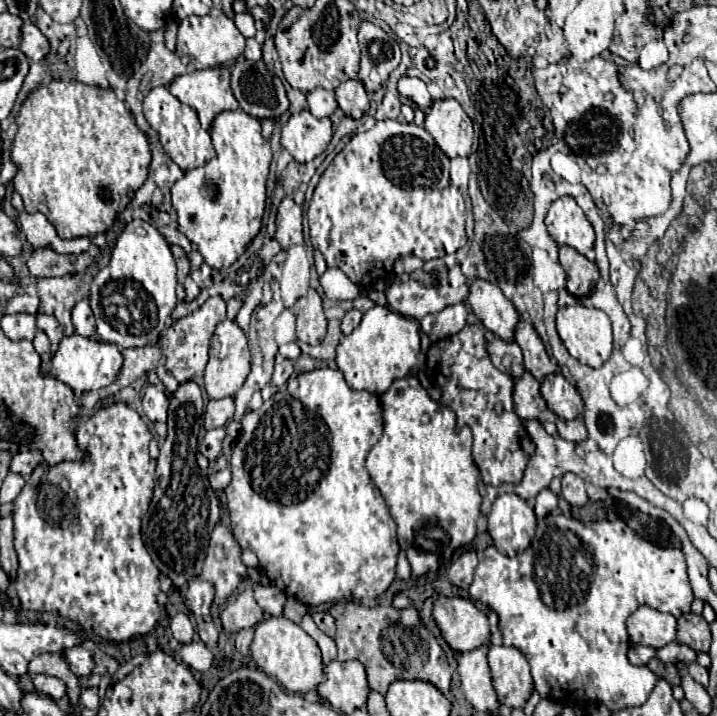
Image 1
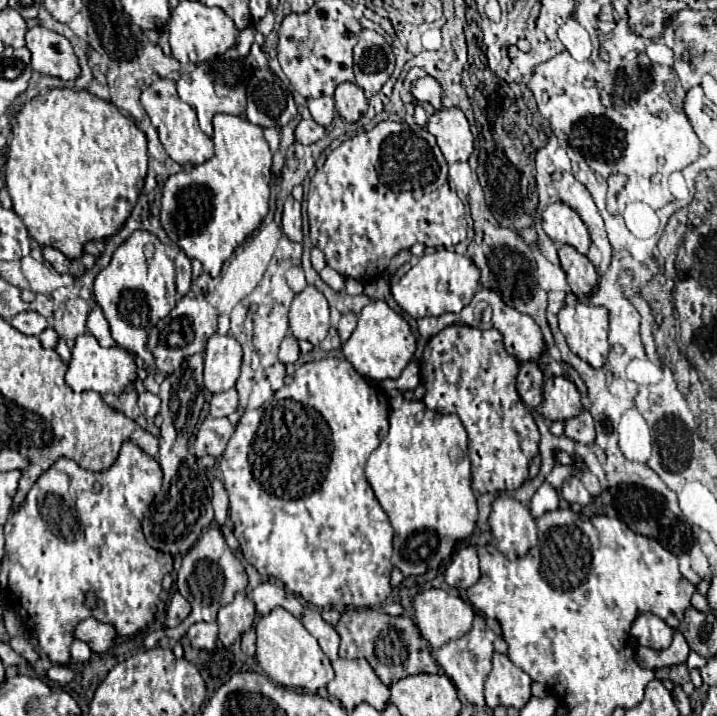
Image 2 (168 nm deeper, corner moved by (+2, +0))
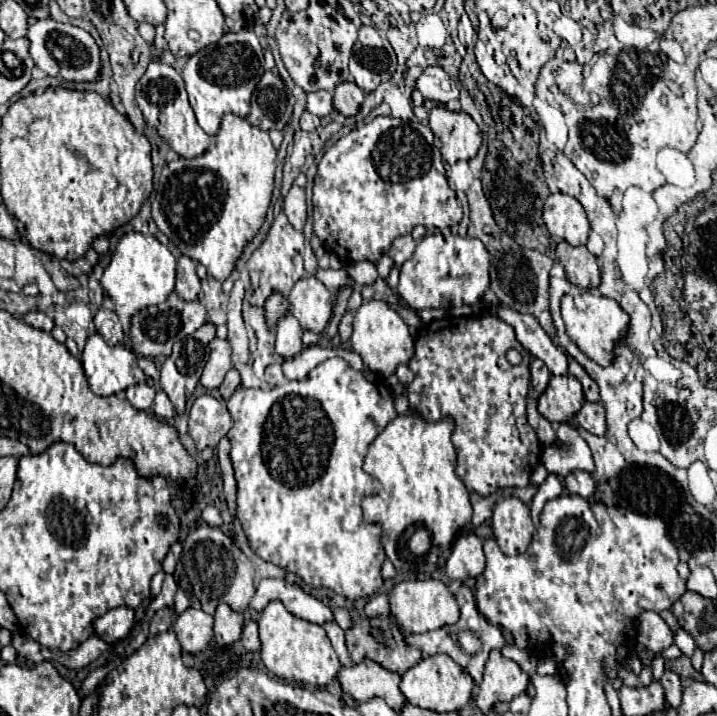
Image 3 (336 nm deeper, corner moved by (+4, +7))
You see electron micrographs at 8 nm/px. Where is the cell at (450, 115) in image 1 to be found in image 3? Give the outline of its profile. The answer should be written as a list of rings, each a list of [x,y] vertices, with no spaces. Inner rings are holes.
[[[434,107],[430,111],[430,129],[434,133],[436,147],[450,165],[476,157],[482,145],[478,125],[464,111],[454,113],[446,107]]]

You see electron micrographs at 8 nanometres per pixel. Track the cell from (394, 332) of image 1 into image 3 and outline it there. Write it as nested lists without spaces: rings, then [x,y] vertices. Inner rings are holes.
[[[384,301],[362,303],[362,307],[354,313],[354,333],[350,343],[352,349],[362,357],[364,365],[374,373],[382,373],[384,377],[390,377],[396,373],[398,365],[406,365],[414,357],[414,339],[408,325]]]

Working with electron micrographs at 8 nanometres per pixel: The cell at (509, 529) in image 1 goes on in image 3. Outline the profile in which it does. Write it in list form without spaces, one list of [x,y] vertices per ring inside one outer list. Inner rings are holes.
[[[506,497],[494,507],[494,537],[504,555],[524,553],[532,541],[534,525],[530,509],[516,497]]]

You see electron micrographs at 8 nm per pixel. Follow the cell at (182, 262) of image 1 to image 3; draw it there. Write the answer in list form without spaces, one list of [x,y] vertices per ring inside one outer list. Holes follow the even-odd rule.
[[[186,255],[178,257],[176,293],[184,301],[194,301],[198,297],[198,293],[200,293],[200,279],[196,275],[196,263],[190,257],[186,257]]]

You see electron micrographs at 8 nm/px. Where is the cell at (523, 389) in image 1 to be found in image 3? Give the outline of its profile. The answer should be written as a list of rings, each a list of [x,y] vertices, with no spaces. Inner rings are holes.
[[[534,359],[534,363],[530,365],[530,379],[532,379],[534,391],[540,395],[546,389],[548,381],[550,381],[550,371],[540,359]]]

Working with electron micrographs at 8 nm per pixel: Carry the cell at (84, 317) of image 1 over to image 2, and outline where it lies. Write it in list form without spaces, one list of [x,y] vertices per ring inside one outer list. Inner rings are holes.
[[[94,304],[92,306],[92,310],[90,310],[90,314],[88,314],[88,320],[86,320],[86,328],[88,328],[88,332],[102,344],[102,346],[114,346],[114,340],[112,340],[112,336],[110,336],[110,328],[108,328],[108,322],[106,322],[106,318],[102,316],[102,310],[100,310],[100,306],[98,304]]]

